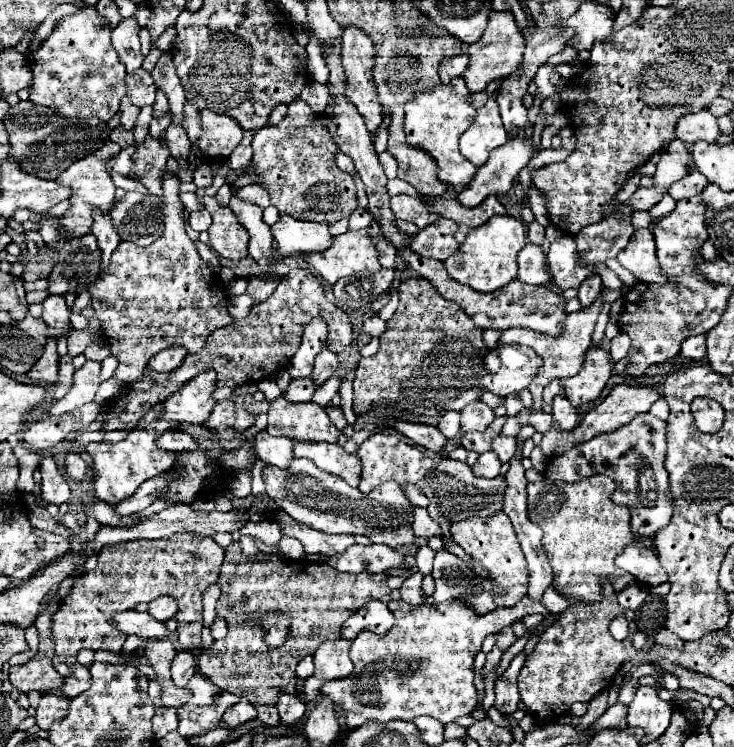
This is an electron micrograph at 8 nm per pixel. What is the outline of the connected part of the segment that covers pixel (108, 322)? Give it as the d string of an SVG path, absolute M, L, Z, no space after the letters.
M165 171L161 183L163 235L149 247L119 243L107 271L91 285L91 307L101 321L111 353L119 359L115 377L123 383L139 379L147 361L161 349L183 345L189 353L197 353L215 329L233 321L227 313L229 297L223 283L201 261L185 231L183 203L179 199L181 177Z

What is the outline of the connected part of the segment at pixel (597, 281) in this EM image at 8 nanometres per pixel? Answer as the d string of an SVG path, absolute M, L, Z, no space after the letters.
M593 273L579 287L579 301L581 301L581 305L587 307L599 295L599 291L601 291L601 277L597 273Z

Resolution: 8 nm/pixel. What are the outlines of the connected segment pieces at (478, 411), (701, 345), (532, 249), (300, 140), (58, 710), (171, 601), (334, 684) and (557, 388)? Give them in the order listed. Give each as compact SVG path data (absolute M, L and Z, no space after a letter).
M473 401L461 411L461 429L463 431L485 431L493 419L495 419L495 413L489 407L485 407L479 401Z
M695 335L685 339L685 343L681 345L681 355L689 357L689 359L703 359L705 357L705 335Z
M527 243L517 253L517 265L519 273L517 279L531 285L545 285L549 281L549 269L545 267L545 251L541 245Z
M299 97L289 103L289 111L279 125L263 127L255 133L253 151L255 151L253 161L251 161L251 165L255 167L253 173L261 177L271 197L271 205L275 205L281 215L291 215L301 221L321 221L321 223L333 225L335 221L341 219L341 209L345 215L351 215L357 209L357 193L355 193L353 177L335 165L337 145L333 143L333 137L323 127L321 117L315 115L309 109L309 105L301 101Z
M55 693L41 695L41 701L39 701L37 713L35 713L37 725L47 731L53 721L65 717L67 709L69 709L69 699L67 697L61 697L61 695L55 695Z
M161 595L153 603L149 603L149 613L161 621L167 621L177 613L177 599L171 595Z
M525 595L515 607L497 609L493 613L487 613L485 617L477 617L469 603L457 601L457 599L445 601L439 605L429 605L429 603L409 605L402 600L390 601L388 605L395 614L395 627L391 627L385 635L361 631L357 639L353 639L349 655L351 655L351 661L363 671L357 675L343 677L343 679L325 681L321 687L323 695L327 695L333 701L339 723L347 725L349 729L355 729L367 721L379 721L379 723L387 723L391 719L413 721L419 715L429 715L429 717L439 719L441 723L451 723L457 717L471 713L477 707L477 691L473 685L473 679L475 679L473 659L481 651L483 639L489 633L497 633L511 627L513 621L521 619L523 615L535 613L543 617L550 615L541 601L535 601L529 595Z
M553 381L553 383L549 383L549 385L543 389L543 401L545 401L547 405L551 405L551 403L553 403L553 397L555 397L555 395L561 395L561 393L563 393L561 383L559 383L559 381Z

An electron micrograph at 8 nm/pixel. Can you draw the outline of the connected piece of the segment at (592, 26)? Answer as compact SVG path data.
M597 1L581 3L575 15L567 19L567 23L561 23L565 27L575 29L575 37L571 41L571 47L579 49L591 49L593 41L609 41L613 35L613 21L615 13L609 5L601 5Z

